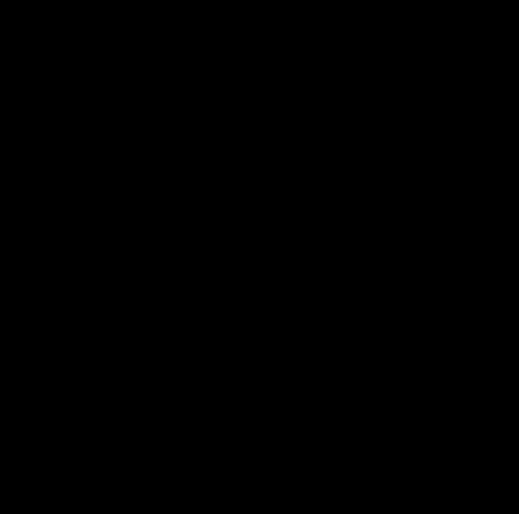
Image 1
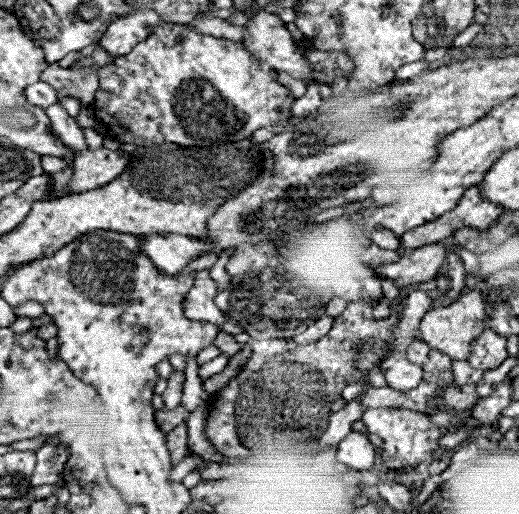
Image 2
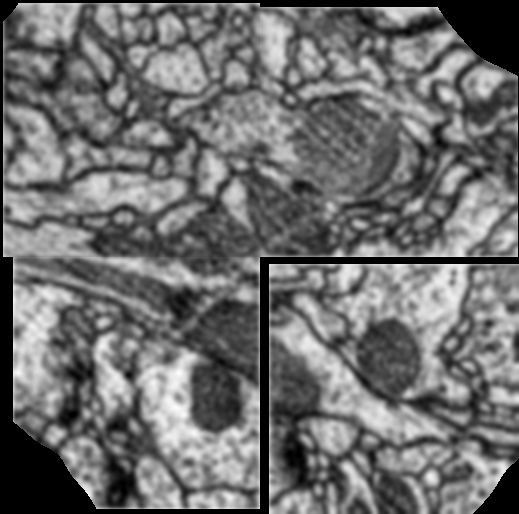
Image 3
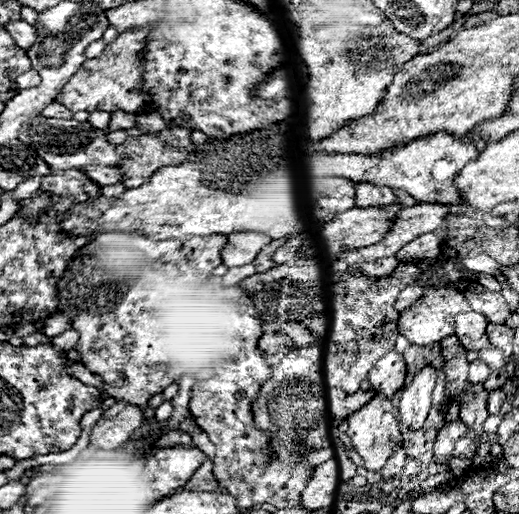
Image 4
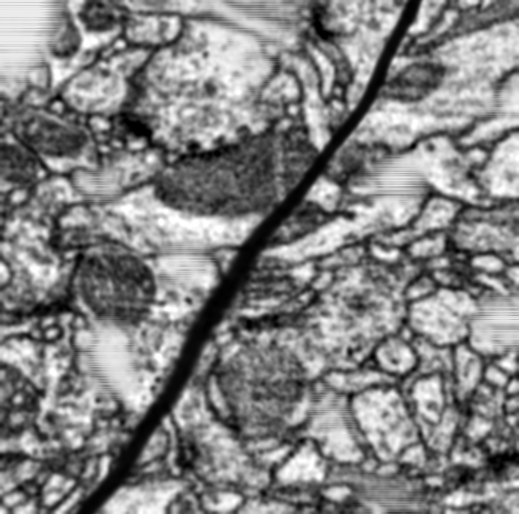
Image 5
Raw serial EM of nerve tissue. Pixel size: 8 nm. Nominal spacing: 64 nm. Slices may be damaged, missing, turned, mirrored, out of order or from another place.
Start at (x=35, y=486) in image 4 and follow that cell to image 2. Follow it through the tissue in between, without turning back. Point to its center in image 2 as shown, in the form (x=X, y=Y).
(x=51, y=460)

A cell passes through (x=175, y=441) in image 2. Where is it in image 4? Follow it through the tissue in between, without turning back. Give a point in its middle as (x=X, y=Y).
(x=168, y=469)

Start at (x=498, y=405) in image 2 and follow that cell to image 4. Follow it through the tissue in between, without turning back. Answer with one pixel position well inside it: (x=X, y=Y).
(x=444, y=445)

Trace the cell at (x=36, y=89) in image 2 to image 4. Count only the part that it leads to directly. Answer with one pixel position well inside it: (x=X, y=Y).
(x=28, y=80)

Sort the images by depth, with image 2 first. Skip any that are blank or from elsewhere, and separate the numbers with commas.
2, 3, 5, 4

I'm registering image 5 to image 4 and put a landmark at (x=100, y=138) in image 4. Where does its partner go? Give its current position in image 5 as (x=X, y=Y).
(x=95, y=144)

